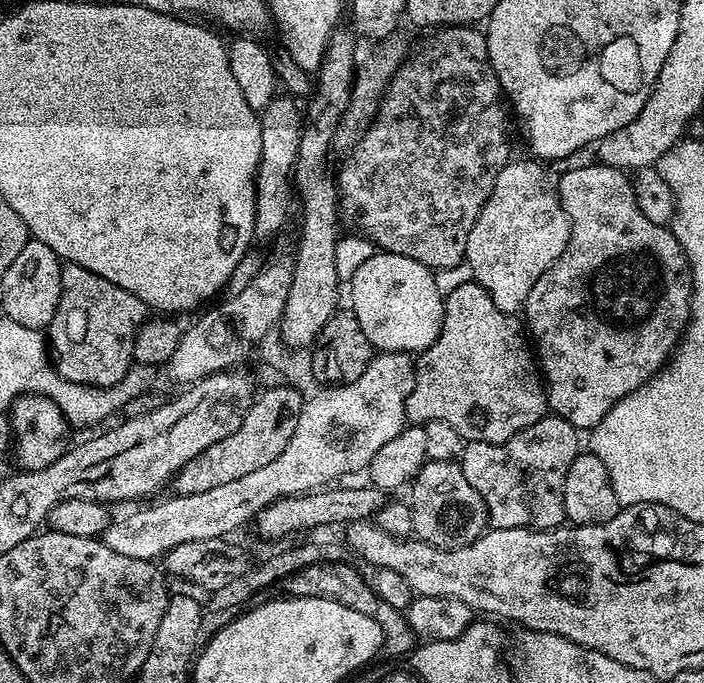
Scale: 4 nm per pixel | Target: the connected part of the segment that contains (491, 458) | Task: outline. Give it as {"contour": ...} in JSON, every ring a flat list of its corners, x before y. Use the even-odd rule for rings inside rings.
{"contour":[[546,414,534,426,522,429,506,442,491,444,469,440,460,453,459,466,466,482,478,490,492,528,559,528,565,523,566,474,582,445,578,430,555,414]]}

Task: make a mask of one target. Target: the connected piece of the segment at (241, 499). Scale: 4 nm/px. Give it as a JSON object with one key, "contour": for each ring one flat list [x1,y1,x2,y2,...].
{"contour":[[409,353,373,355,370,366,362,370,362,378,349,384,321,387,321,392,305,399,298,430,294,430,294,438,290,438,286,450,274,462,254,470,254,474,234,478,226,486,202,490,202,494,172,494,169,500,157,499,152,502,157,504,137,507,140,509,125,520,113,519,104,531,104,544,118,554,126,554,126,558,156,562,184,542,227,537,232,534,228,532,242,527,247,520,255,521,262,509,282,496,319,490,339,481,339,476,367,469,374,454,406,427,406,398,414,390,415,381,416,366]]}

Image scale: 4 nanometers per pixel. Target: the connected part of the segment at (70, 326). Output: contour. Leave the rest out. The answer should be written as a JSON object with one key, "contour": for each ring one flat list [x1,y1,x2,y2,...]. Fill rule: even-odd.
{"contour":[[65,263,60,270,60,301,54,318,46,329,47,346,56,374,70,383,89,384,92,387,112,387,133,367,132,351,136,332,149,319,150,309,130,290,114,286,102,274,86,270,86,266]]}

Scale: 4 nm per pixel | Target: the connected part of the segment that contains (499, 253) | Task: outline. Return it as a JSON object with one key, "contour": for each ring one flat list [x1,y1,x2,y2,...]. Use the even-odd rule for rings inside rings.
{"contour":[[527,158,528,160,510,160,494,184,494,190,482,206,482,214,478,214,478,222,468,235,466,250,464,251,465,261,473,271,472,279,480,284,490,298,494,298,494,306,498,310,519,313,525,302,530,298,530,290,534,290,534,282,554,266,554,262,566,250,570,230,568,229,568,215,564,207,560,205,559,189,555,181,548,176,545,165,539,161]]}

